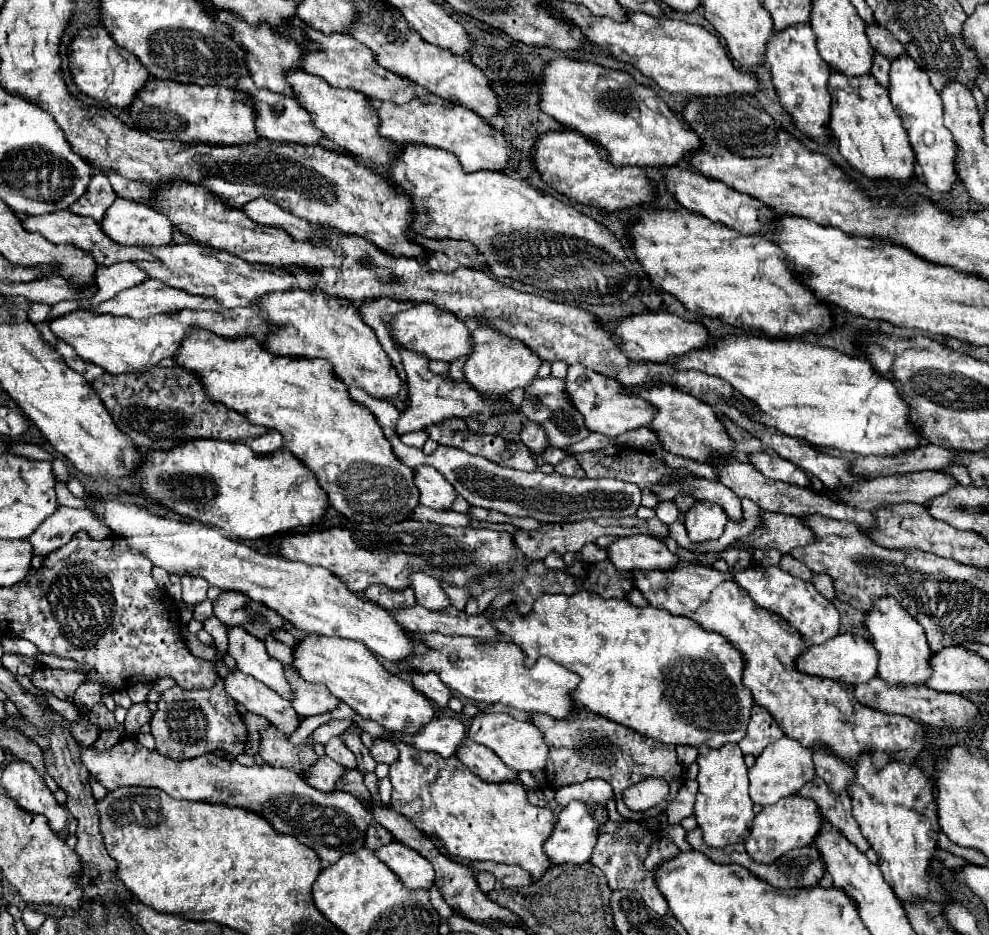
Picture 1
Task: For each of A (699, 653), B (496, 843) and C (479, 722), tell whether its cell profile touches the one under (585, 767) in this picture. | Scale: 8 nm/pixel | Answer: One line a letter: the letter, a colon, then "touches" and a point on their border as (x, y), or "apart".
A: touches (625, 726)
B: apart
C: touches (544, 742)

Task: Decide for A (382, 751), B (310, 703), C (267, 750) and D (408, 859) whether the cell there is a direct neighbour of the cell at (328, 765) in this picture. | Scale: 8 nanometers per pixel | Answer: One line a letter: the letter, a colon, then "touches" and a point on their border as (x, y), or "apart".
A: apart
B: apart
C: touches (311, 766)
D: apart

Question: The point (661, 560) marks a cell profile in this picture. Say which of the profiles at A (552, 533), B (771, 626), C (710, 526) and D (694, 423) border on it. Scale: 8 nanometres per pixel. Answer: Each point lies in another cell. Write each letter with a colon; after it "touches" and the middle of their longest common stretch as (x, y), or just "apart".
A: touches (640, 534)
B: touches (656, 569)
C: apart
D: apart

